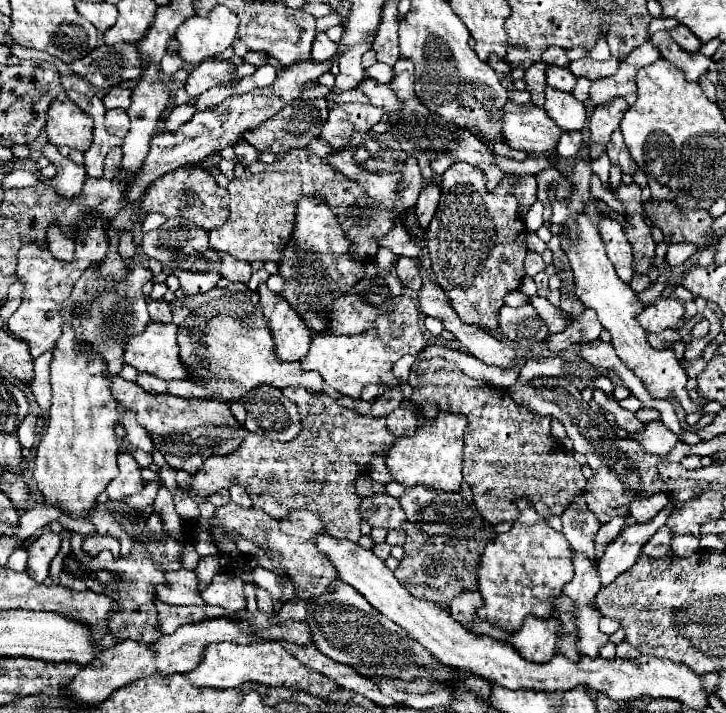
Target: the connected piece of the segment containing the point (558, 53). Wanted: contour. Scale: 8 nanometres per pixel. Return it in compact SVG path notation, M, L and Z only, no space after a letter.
M549 46L543 54L541 54L541 62L545 62L547 66L567 66L567 56L563 48L557 46Z

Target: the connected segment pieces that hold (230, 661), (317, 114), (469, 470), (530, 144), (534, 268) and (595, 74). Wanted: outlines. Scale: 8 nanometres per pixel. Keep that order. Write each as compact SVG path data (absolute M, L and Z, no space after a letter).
M211 642L205 648L205 658L193 670L189 670L187 680L197 688L237 688L243 684L265 684L265 686L285 686L307 690L317 696L325 696L337 688L329 678L313 674L297 658L293 658L279 642L253 642L253 644L235 644L235 642Z
M315 98L315 100L307 100L307 102L305 100L289 102L289 106L285 106L285 110L281 110L281 114L269 118L269 122L263 122L261 126L257 126L257 130L245 132L245 142L249 142L259 152L273 152L273 154L279 154L279 152L291 150L291 148L303 148L307 142L317 138L317 134L321 132L321 126L325 124L325 118L327 118L327 100L325 98Z
M443 358L417 360L409 384L413 384L411 404L417 406L423 418L433 420L437 412L453 412L467 418L463 478L473 492L479 514L489 524L517 520L515 500L519 498L529 500L541 516L561 516L585 488L587 480L581 466L551 434L551 418L517 404L509 390L473 380Z
M507 102L503 106L501 124L501 136L507 146L529 154L555 150L561 136L561 130L557 130L557 124L545 114L545 110L531 104Z
M527 252L527 258L525 258L525 276L535 276L537 272L543 272L545 270L545 262L541 258L541 254L537 252Z
M581 58L569 64L569 70L577 76L577 78L587 78L587 80L599 80L599 78L607 78L613 76L617 72L619 60L617 58L609 58L607 62L597 62L593 58Z

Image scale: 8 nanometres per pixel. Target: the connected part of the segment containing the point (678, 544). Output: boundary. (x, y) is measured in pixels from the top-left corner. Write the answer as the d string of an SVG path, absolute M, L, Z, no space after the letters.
M673 536L673 540L671 540L671 552L675 554L675 556L691 556L693 552L697 552L699 550L699 538L695 538L695 536Z

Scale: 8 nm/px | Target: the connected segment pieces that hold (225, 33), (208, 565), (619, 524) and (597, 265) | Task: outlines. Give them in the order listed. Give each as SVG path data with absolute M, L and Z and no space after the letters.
M217 4L205 18L191 16L175 32L181 44L181 58L189 64L201 64L207 58L227 50L237 36L239 18Z
M207 556L207 558L201 558L199 560L199 566L195 570L197 578L199 578L199 588L203 590L205 586L209 586L211 578L219 572L219 556Z
M613 518L611 522L607 522L607 524L603 524L601 528L599 528L599 532L595 534L595 544L609 544L609 542L613 542L615 538L617 538L617 534L621 532L621 528L625 526L625 520L623 518Z
M581 214L575 222L577 226L577 244L573 244L569 240L569 230L563 228L559 230L559 238L561 238L561 248L567 252L569 264L573 268L573 278L575 278L575 294L579 296L579 300L593 308L599 316L599 322L603 324L605 330L611 332L611 344L617 352L617 356L625 362L625 366L629 370L635 372L635 376L641 378L641 382L645 384L645 388L649 390L649 394L653 398L675 398L685 412L697 412L703 406L695 404L689 398L689 392L685 390L685 382L687 382L687 374L681 368L679 360L675 358L673 350L655 350L647 344L645 340L645 330L641 328L641 324L635 320L635 316L643 310L643 306L637 302L635 292L621 282L621 278L615 274L613 264L609 262L607 254L605 254L605 246L597 234L597 226L585 216Z

